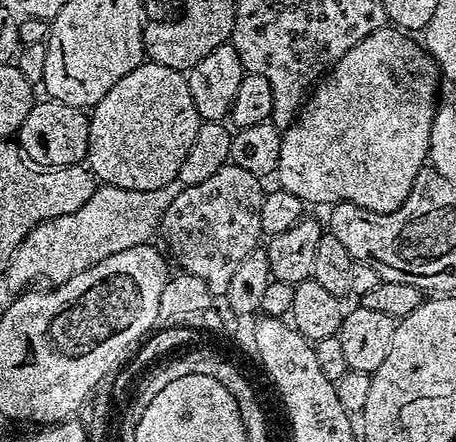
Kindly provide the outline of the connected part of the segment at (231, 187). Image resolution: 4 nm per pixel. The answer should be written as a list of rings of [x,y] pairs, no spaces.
[[[228,161],[213,177],[201,181],[201,185],[180,189],[159,222],[158,234],[171,246],[170,258],[175,258],[186,274],[201,277],[201,281],[209,285],[212,296],[226,296],[237,265],[241,265],[264,238],[261,229],[263,183],[260,176]]]

